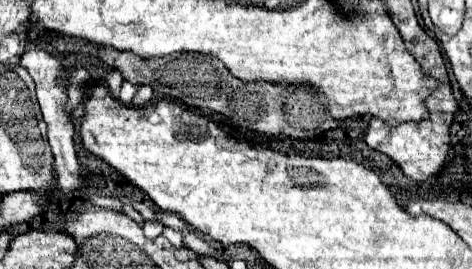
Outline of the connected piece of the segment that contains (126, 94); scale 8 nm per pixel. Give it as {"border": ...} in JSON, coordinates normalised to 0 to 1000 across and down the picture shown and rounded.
{"border":[[[261,305],[261,327],[256,327],[256,357],[252,357],[252,372],[261,379],[261,387],[278,387],[278,372],[282,372],[282,357],[290,349],[290,335],[294,335],[294,312],[278,312],[278,305]]]}

